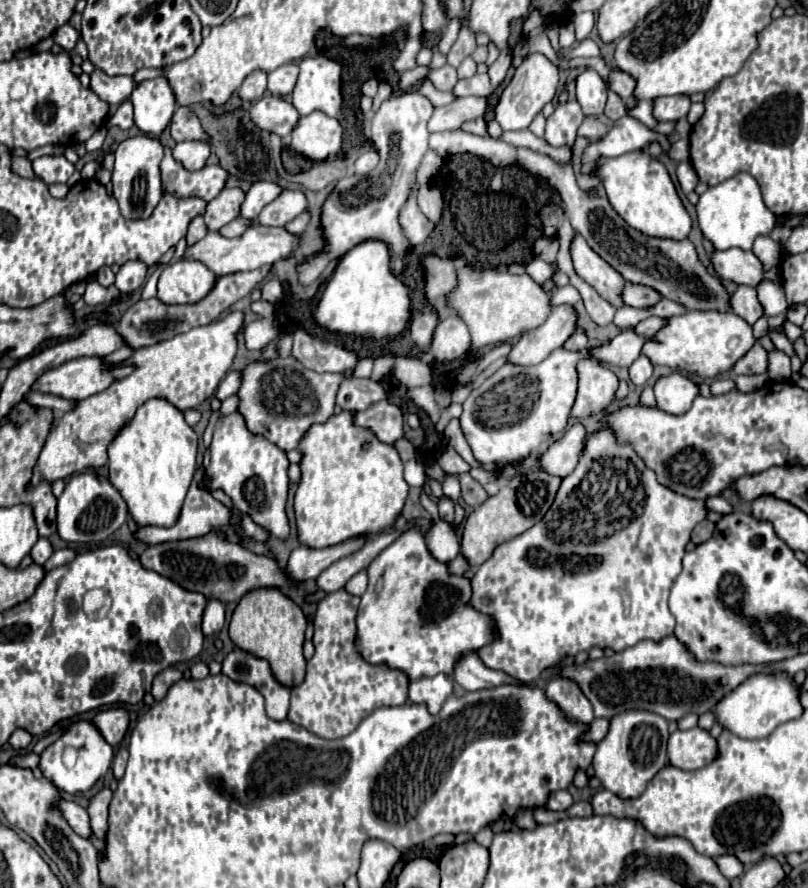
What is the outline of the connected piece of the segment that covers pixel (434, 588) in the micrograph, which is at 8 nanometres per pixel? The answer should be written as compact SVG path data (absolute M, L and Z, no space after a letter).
M406 529L392 545L388 545L368 567L368 589L362 595L358 609L358 649L370 663L386 663L400 669L408 679L434 677L438 673L452 673L454 661L464 651L476 651L494 637L494 625L488 615L478 613L468 601L472 595L466 577L450 575L444 563L438 563L426 549L424 535L418 529Z

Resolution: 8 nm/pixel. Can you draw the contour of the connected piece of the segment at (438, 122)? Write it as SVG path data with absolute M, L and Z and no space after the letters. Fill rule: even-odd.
M456 97L450 105L436 107L428 123L430 131L450 131L458 129L464 121L484 117L490 107L488 97Z

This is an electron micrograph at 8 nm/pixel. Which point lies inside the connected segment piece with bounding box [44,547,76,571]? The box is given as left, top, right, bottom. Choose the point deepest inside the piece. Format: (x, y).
(62, 556)

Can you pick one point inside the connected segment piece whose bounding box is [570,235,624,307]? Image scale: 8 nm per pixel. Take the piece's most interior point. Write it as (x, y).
(589, 265)

